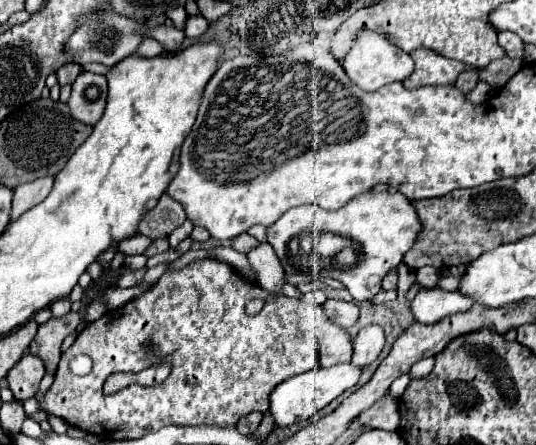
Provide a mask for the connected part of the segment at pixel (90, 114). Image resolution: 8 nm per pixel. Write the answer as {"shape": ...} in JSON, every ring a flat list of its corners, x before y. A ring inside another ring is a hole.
{"shape":[[81,72,73,82,73,90,67,106,75,120,93,126,103,116,105,100,107,100,105,76,93,72]]}

